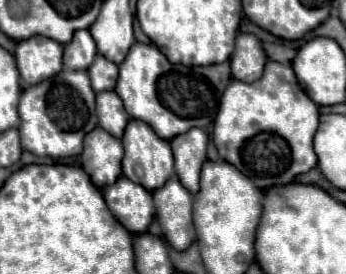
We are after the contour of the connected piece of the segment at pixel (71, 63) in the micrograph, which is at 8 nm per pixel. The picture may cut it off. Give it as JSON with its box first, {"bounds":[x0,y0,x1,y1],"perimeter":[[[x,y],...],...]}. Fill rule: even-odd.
{"bounds":[63,29,97,69],"perimeter":[[[79,29],[75,31],[75,37],[63,45],[65,53],[63,53],[63,65],[67,69],[89,69],[93,57],[97,55],[95,49],[95,41],[91,37],[91,33],[87,29]]]}

